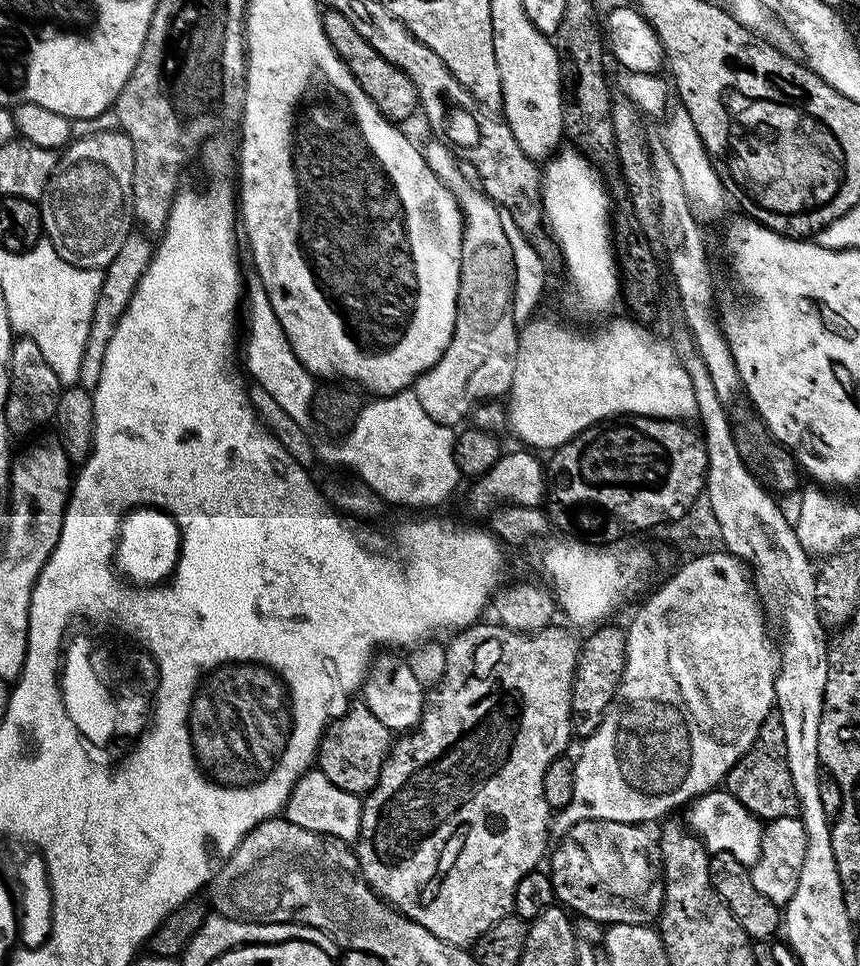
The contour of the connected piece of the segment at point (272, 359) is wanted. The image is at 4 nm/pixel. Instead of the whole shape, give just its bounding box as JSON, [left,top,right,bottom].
[246,326,316,425]

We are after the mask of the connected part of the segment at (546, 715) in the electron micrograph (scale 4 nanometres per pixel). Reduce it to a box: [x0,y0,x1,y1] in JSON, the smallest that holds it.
[358,622,580,946]

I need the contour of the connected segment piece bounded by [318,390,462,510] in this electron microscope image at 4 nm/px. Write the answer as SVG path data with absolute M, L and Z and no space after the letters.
M405 390L402 392L395 392L392 396L382 396L383 403L376 404L375 407L372 407L368 410L368 413L365 413L361 417L360 424L357 425L356 432L353 433L351 440L348 440L348 443L345 447L329 447L323 445L319 449L318 456L321 461L325 460L328 464L337 464L338 467L344 468L348 467L350 471L353 472L355 479L361 484L365 484L372 492L375 492L377 496L383 501L385 505L390 506L390 504L401 504L404 508L428 508L424 510L432 510L435 504L440 504L443 500L448 500L452 496L452 491L462 483L462 477L458 466L454 462L454 432L451 427L446 425L439 424L434 420L433 417L426 414L423 410L422 405L416 393L412 390Z

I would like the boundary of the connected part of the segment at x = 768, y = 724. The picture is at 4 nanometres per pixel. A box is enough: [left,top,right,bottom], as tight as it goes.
[722,715,800,822]

